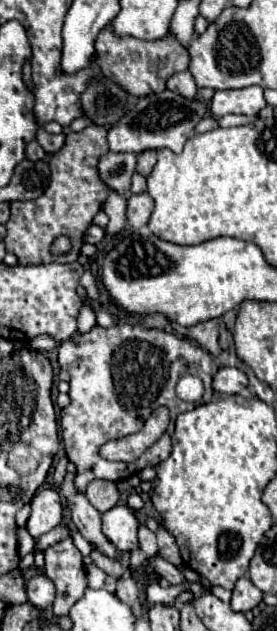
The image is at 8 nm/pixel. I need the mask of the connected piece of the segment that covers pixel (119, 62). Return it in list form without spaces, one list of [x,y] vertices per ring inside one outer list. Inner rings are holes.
[[[108,24],[96,38],[96,62],[106,78],[116,82],[122,90],[126,90],[132,96],[146,96],[152,92],[166,90],[166,78],[188,70],[190,56],[186,54],[186,48],[180,46],[170,34],[162,40],[146,42],[130,36],[118,36],[114,28]]]

